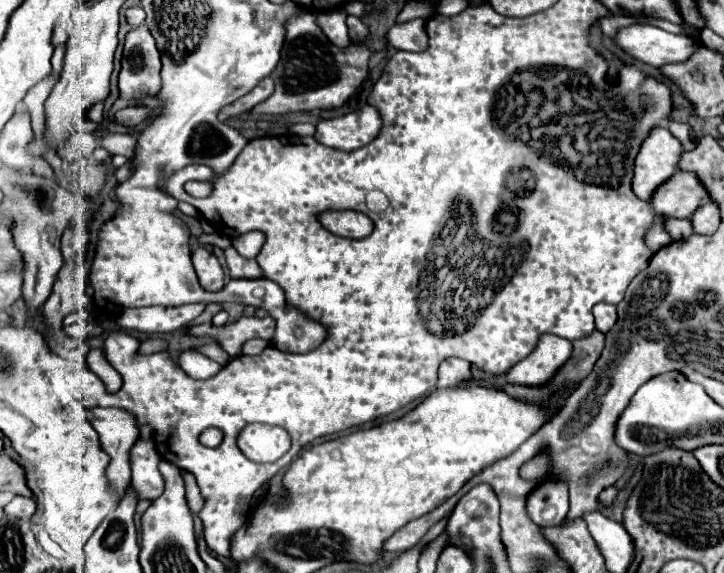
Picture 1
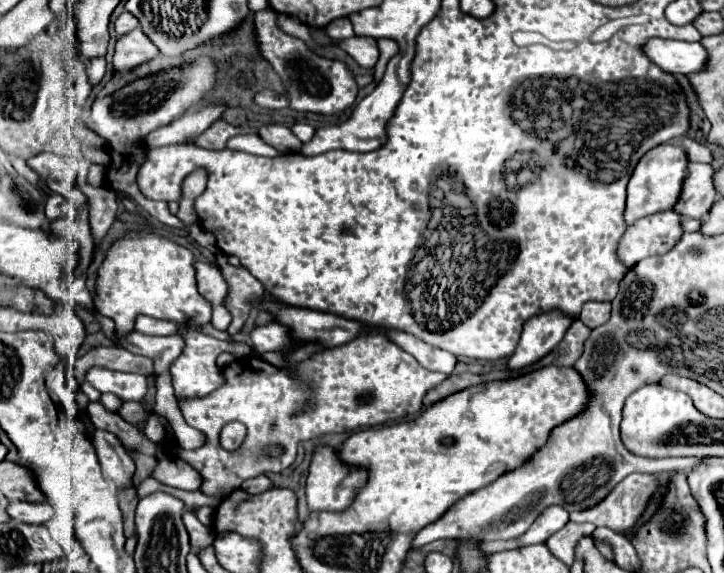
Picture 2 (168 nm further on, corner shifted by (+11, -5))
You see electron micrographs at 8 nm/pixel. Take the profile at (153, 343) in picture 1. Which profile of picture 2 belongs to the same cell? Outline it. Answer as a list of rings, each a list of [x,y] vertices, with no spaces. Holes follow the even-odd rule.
[[[99,346],[89,350],[85,356],[81,356],[75,362],[75,378],[79,382],[85,380],[85,374],[91,368],[109,368],[109,370],[119,370],[119,372],[135,372],[135,374],[153,374],[153,362],[149,358],[143,356],[135,356],[131,352],[127,352],[125,348],[117,348],[117,346]]]

